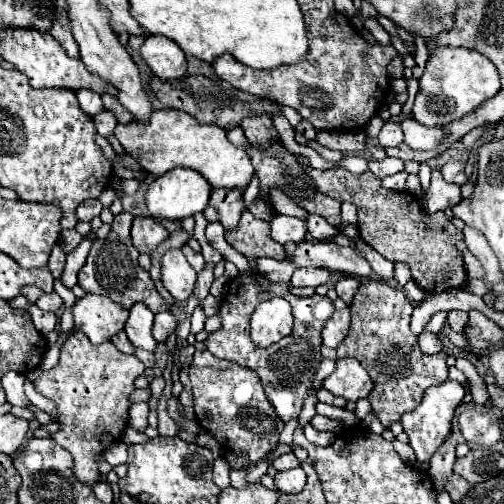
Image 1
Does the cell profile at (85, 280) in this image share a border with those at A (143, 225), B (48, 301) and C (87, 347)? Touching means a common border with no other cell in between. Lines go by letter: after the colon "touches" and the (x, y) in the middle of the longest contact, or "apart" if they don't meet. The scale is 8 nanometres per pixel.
A: touches (131, 237)
B: apart
C: apart

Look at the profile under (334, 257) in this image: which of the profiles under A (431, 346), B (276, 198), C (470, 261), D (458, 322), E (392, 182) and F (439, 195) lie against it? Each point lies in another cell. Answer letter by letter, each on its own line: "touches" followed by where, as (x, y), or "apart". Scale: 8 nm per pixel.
A: apart
B: apart
C: apart
D: apart
E: apart
F: apart

